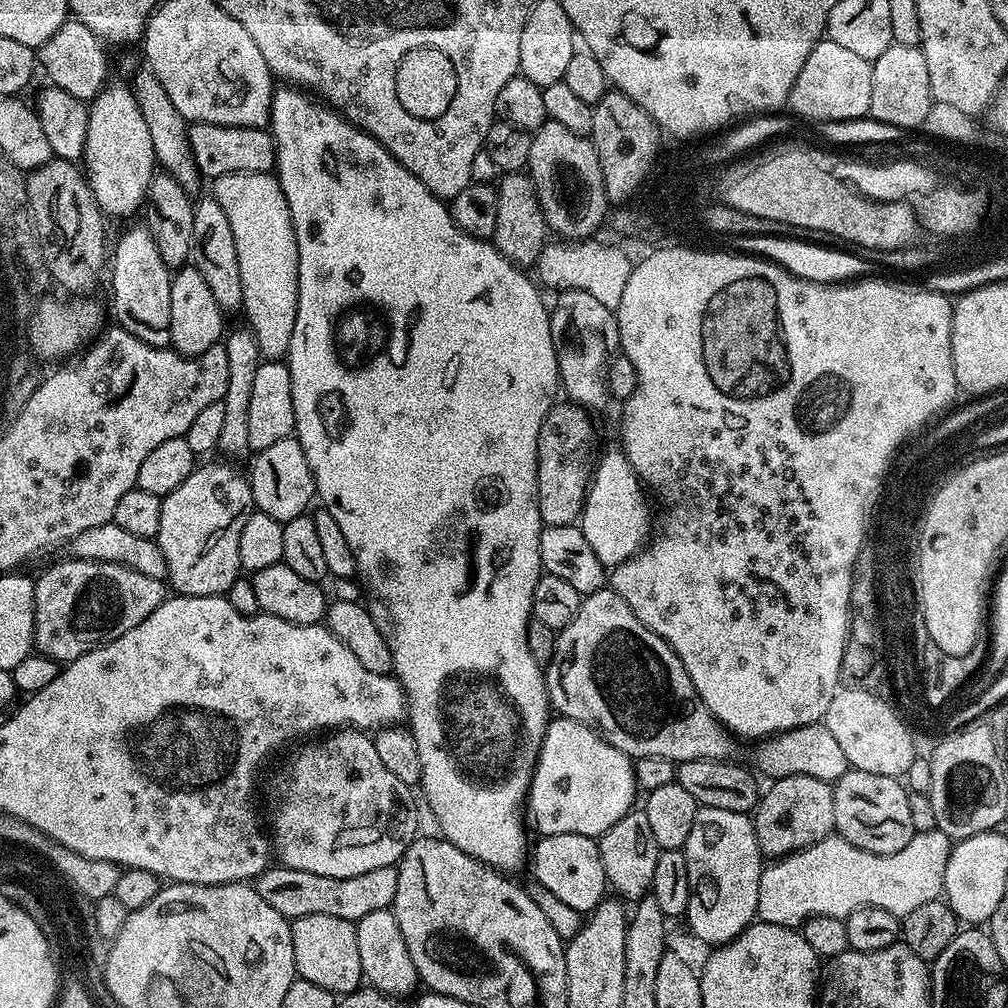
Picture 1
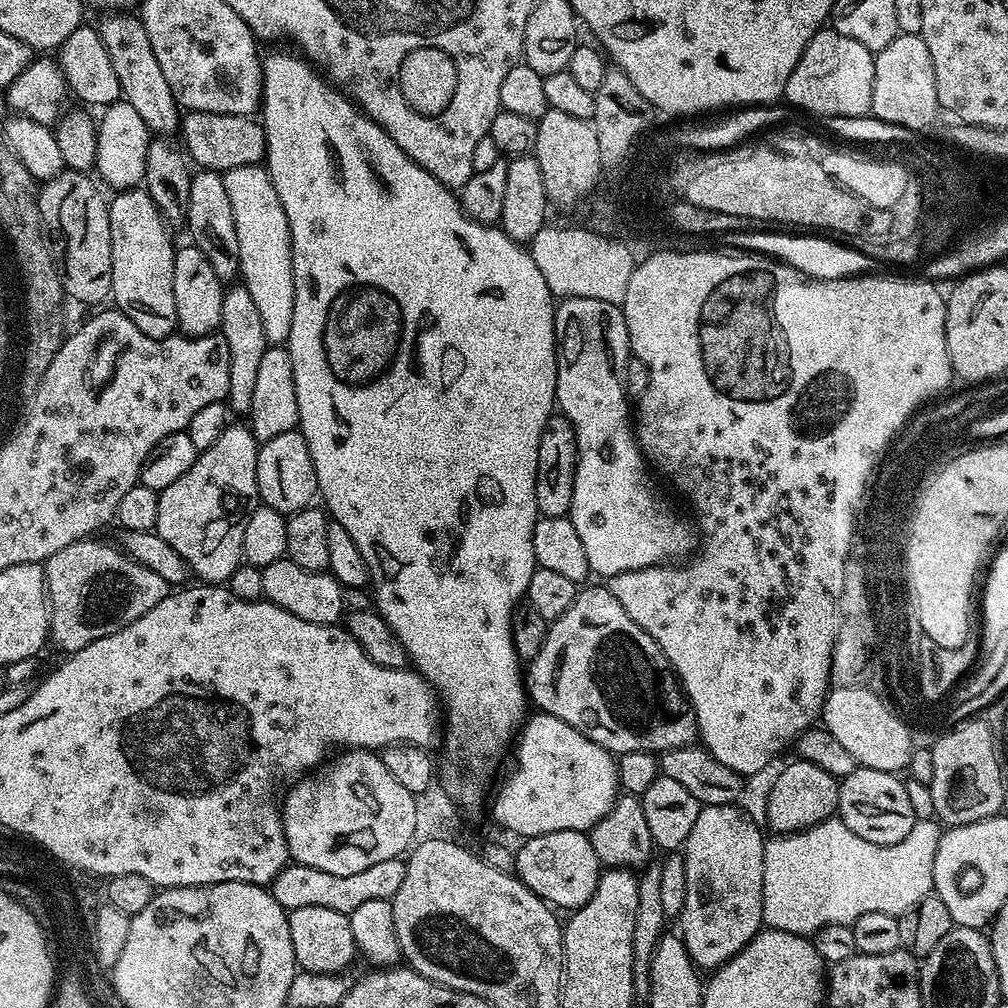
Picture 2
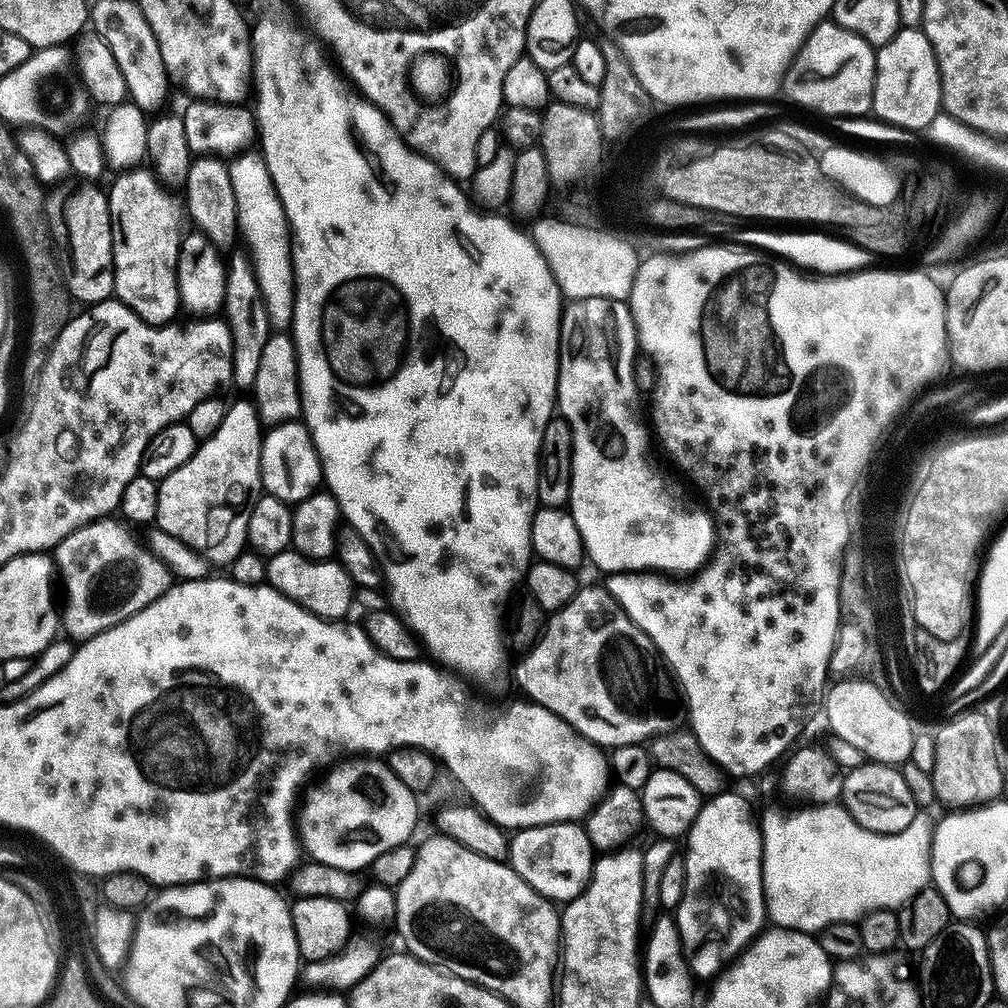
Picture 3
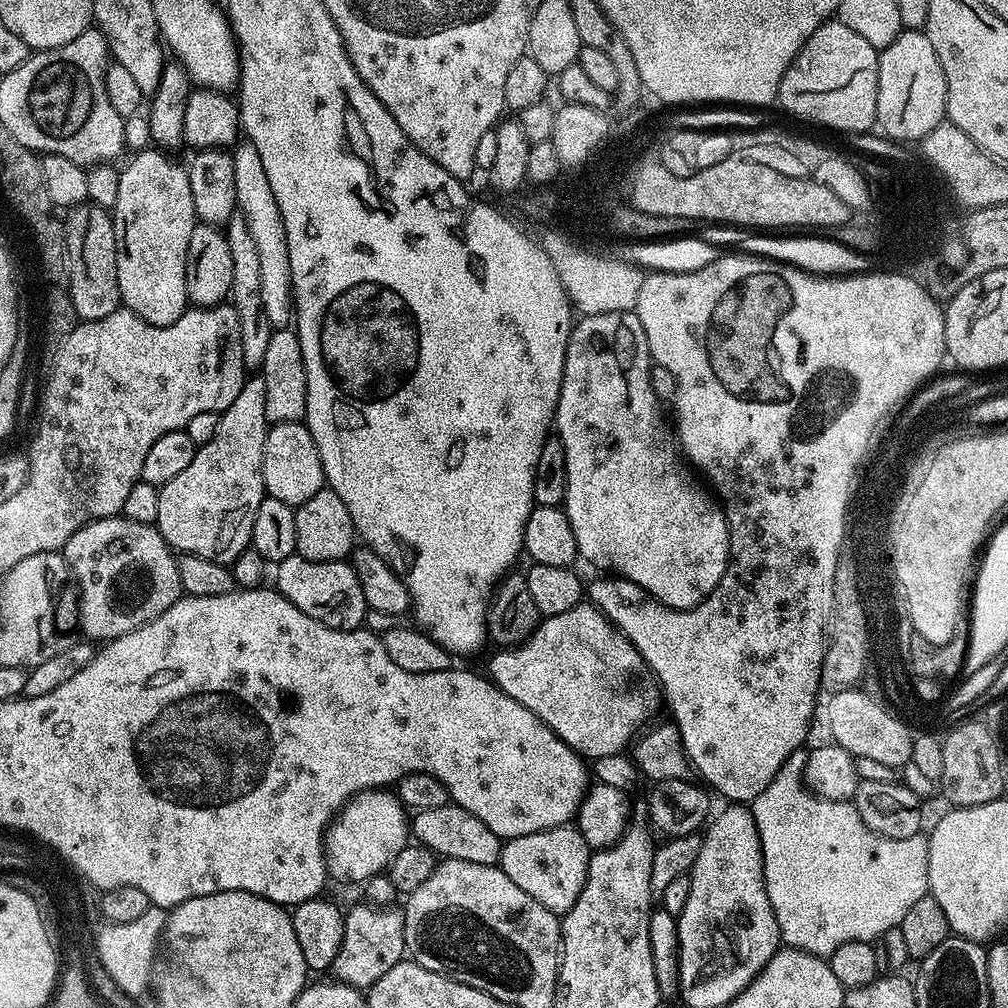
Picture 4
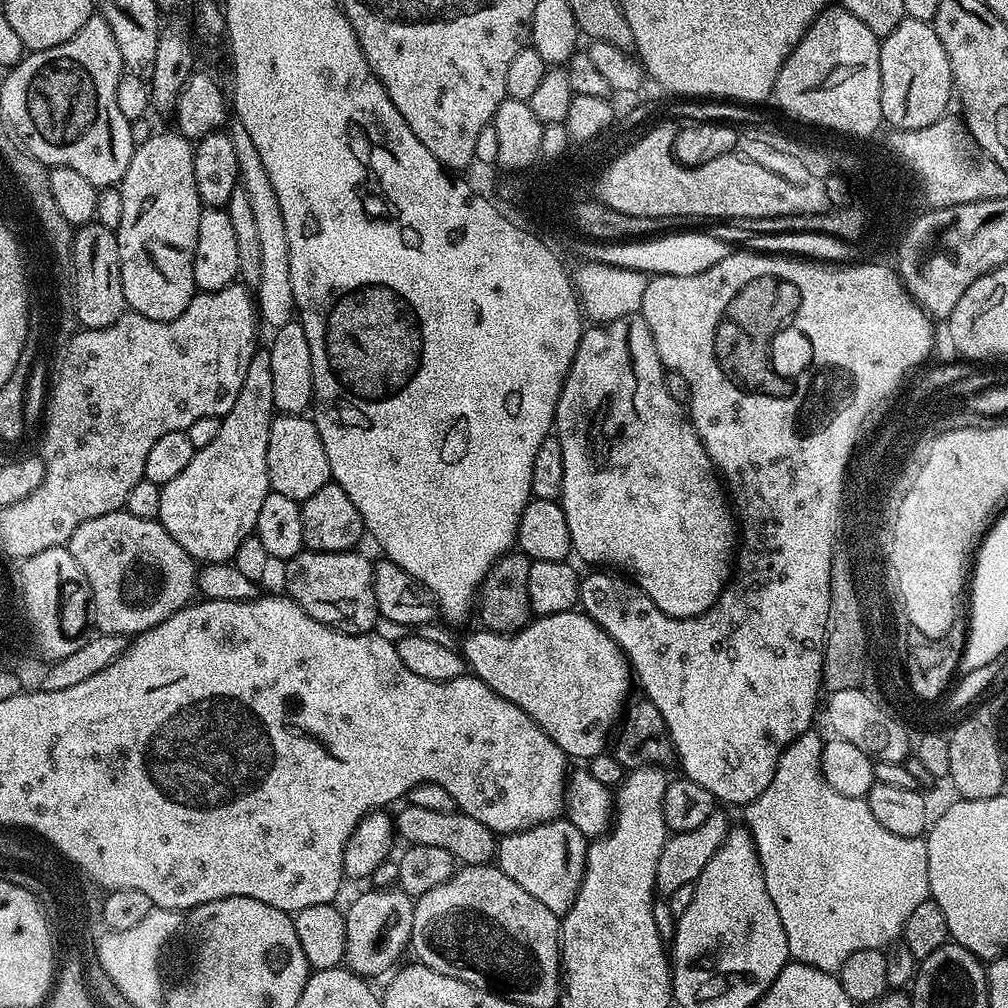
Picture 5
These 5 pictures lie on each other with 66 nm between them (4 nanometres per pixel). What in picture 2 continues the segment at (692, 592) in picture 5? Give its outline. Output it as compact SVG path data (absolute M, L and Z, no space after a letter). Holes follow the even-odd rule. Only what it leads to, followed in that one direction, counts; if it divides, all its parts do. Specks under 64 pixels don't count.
M569 296L554 308L556 321L556 404L562 415L572 423L576 435L576 477L572 491L570 519L582 546L586 546L588 567L603 578L639 568L651 568L672 562L675 556L687 557L692 548L692 532L676 516L656 505L656 496L644 473L644 453L636 443L634 420L628 416L629 397L620 400L616 380L612 380L612 360L604 360L604 332L600 332L600 300Z

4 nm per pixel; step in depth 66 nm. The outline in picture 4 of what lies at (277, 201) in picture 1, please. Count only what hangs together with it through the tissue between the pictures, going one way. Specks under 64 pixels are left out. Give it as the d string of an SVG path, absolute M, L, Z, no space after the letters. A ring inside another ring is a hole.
M250 142L237 143L232 152L232 161L236 207L246 218L246 226L250 226L250 234L258 246L258 267L262 269L262 306L273 329L286 328L294 320L294 297L284 219L278 210L274 190L270 190L270 178L266 178L266 170L262 170L262 158L258 158L255 146Z

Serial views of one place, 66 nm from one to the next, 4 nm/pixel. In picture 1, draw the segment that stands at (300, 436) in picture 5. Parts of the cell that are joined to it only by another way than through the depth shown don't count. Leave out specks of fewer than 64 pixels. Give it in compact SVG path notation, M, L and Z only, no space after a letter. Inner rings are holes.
M295 435L274 442L274 446L266 446L266 450L255 453L254 459L250 479L255 511L270 514L272 520L281 522L305 515L309 511L308 503L316 496L316 483Z

